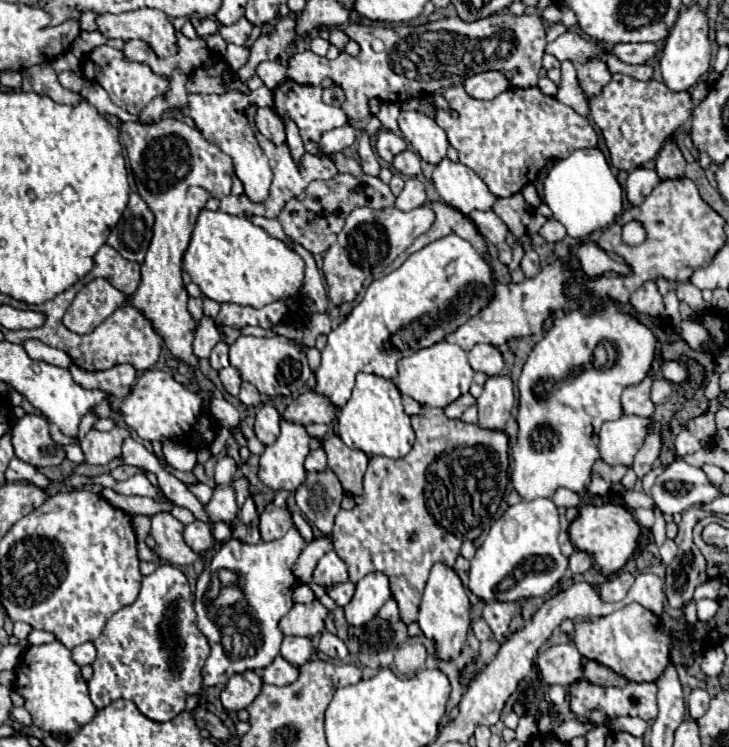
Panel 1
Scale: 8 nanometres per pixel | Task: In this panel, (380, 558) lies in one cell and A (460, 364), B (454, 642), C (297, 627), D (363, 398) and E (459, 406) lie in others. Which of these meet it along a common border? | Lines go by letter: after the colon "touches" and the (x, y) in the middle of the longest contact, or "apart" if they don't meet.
A: touches (432, 406)
B: touches (426, 583)
C: apart
D: touches (407, 452)
E: touches (449, 417)

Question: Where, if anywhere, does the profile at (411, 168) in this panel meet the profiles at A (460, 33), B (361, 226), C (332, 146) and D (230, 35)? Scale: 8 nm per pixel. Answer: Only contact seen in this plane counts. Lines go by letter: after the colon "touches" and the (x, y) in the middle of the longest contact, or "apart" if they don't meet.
A: apart
B: apart
C: apart
D: apart

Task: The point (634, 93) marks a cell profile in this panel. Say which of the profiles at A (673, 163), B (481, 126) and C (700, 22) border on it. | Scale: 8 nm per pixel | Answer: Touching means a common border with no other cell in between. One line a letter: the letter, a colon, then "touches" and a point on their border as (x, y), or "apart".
A: touches (661, 148)
B: touches (594, 127)
C: touches (672, 90)

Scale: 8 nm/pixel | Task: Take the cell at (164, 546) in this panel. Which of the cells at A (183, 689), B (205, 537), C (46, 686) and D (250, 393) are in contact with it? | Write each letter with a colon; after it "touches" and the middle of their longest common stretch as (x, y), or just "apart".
A: touches (171, 563)
B: touches (186, 542)
C: apart
D: apart

